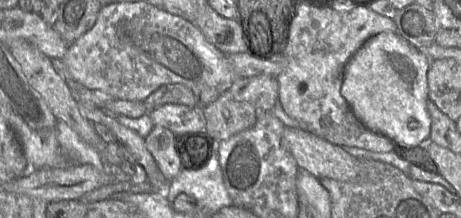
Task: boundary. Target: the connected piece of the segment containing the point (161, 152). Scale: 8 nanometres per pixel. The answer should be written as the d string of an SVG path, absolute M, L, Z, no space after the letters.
M154 125L145 137L147 149L153 155L165 179L172 181L182 169L181 159L175 145L176 135L170 130Z

